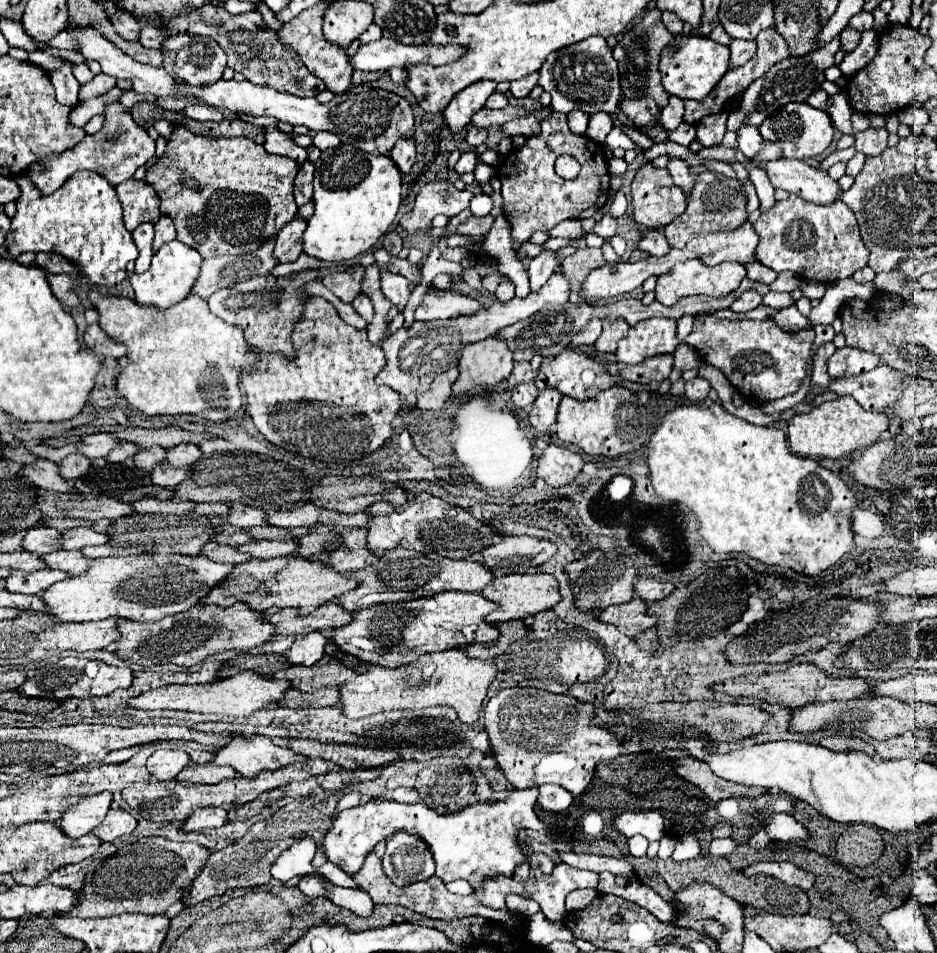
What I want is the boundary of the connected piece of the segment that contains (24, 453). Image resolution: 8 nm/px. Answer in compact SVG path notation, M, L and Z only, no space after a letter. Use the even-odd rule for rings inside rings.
M19 445L19 447L13 447L13 449L5 449L3 451L3 457L5 459L11 459L11 461L19 461L19 463L37 463L37 455L33 455L27 447L23 447L23 445Z

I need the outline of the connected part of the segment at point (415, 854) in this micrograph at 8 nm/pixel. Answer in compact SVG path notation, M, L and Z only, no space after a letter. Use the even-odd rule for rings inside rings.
M393 833L387 839L383 871L395 885L403 887L429 879L435 873L435 861L423 839L409 833Z

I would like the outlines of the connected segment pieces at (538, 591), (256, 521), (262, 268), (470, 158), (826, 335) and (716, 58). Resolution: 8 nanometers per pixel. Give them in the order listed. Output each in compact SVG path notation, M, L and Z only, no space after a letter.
M523 573L523 575L501 575L497 577L491 585L487 585L481 591L487 599L499 603L499 609L487 615L489 623L501 623L501 621L511 621L511 619L525 619L529 615L537 615L541 611L547 611L559 603L559 581L555 575L549 573Z
M231 503L231 515L223 517L223 523L231 523L235 527L255 527L255 525L265 525L267 523L267 513L257 507L249 507L243 503Z
M271 237L271 241L265 241L255 253L249 255L221 255L205 259L201 275L197 277L191 291L207 299L221 287L229 287L257 275L271 275L273 267L279 265L273 257L273 247L275 237Z
M469 151L469 153L463 153L463 155L461 155L461 159L459 159L457 165L455 165L455 171L457 171L459 175L463 175L463 173L473 173L475 167L477 167L477 155Z
M815 325L815 345L813 345L813 353L817 351L817 347L825 341L831 341L835 337L835 331L831 325Z
M677 35L671 45L661 51L659 71L667 93L681 99L703 99L727 73L729 69L729 47L715 43L703 35Z

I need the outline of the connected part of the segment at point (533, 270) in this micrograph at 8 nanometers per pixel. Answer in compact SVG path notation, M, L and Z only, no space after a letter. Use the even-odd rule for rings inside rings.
M545 249L545 251L541 251L537 257L533 257L531 263L529 263L531 291L537 291L539 287L543 287L543 285L547 283L547 279L551 277L551 273L555 273L557 265L559 265L557 251Z

